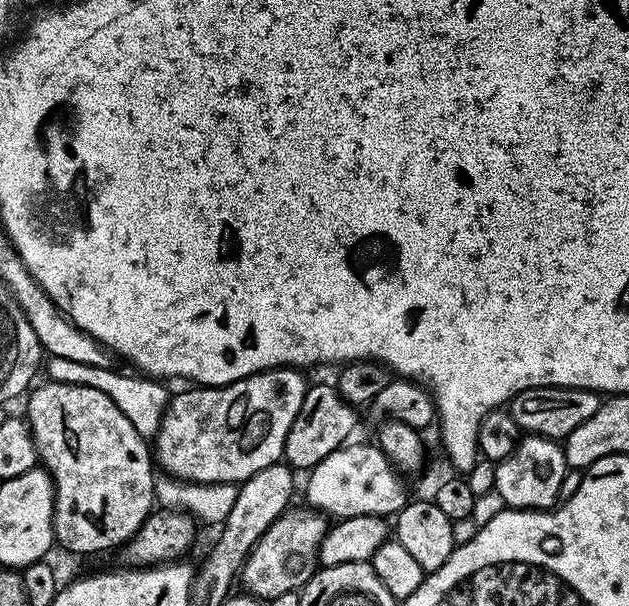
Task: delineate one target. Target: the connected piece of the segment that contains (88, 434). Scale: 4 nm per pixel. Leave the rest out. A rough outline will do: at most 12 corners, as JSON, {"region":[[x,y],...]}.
{"region":[[55,380],[24,419],[55,541],[121,549],[152,515],[151,445],[104,390]]}

